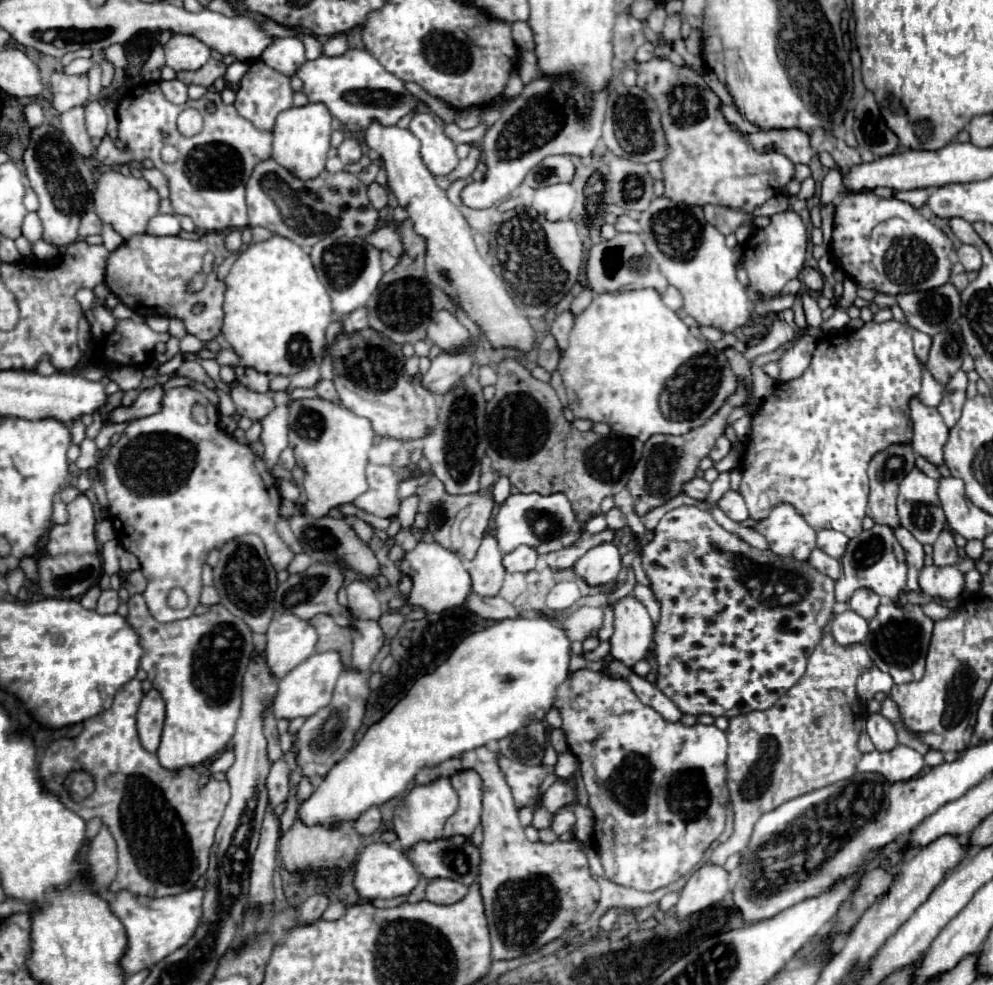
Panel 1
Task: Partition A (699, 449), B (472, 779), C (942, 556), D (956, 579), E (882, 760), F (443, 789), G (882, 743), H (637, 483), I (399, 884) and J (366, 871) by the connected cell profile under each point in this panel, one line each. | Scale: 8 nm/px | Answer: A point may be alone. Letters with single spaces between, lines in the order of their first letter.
A H
B
C
D
E
F
G
I J

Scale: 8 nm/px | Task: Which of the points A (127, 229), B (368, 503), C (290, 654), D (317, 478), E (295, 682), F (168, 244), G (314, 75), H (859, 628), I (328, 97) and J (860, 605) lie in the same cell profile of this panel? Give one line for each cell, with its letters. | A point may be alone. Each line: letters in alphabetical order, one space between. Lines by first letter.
A
B
C
D
E
F
G I
H
J

